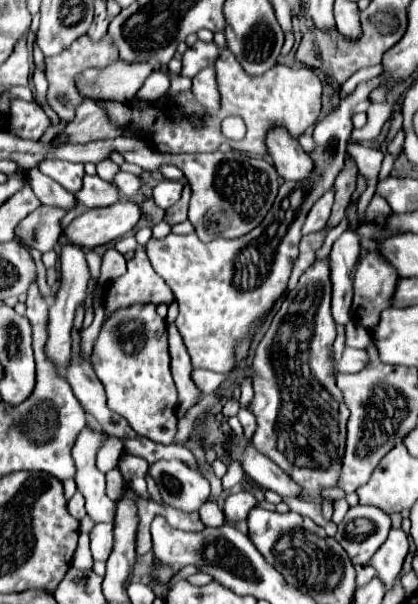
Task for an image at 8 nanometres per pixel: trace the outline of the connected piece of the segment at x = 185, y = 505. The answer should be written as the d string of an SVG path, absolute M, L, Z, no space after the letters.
M154 462L150 466L150 476L156 480L162 500L182 512L198 512L210 496L208 480L190 470L186 464L174 462Z

